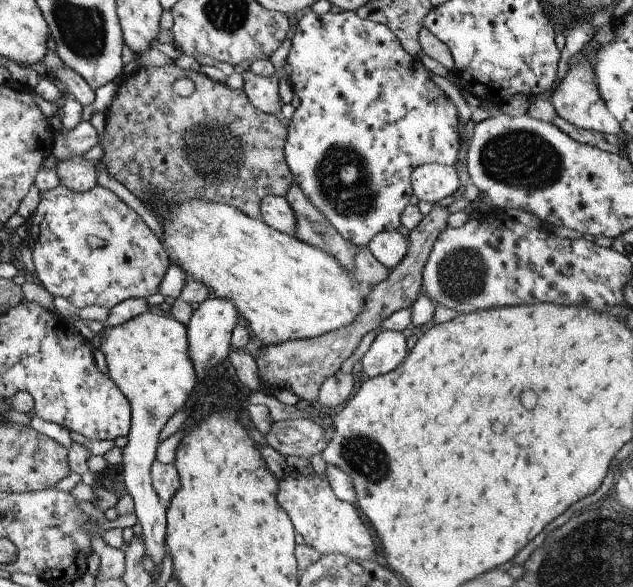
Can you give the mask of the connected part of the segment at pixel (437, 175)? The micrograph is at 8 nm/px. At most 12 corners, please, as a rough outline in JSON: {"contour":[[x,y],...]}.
{"contour":[[416,166],[409,177],[412,194],[435,204],[460,186],[454,166]]}

